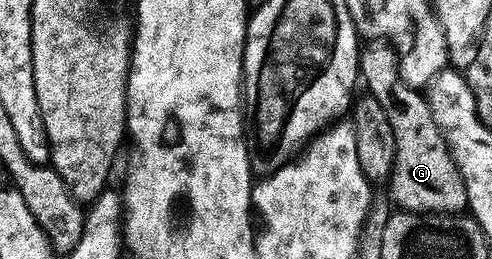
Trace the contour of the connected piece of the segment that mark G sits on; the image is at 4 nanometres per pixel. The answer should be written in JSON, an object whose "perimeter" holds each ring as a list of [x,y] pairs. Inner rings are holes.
{"perimeter":[[[372,40],[361,49],[359,77],[368,85],[367,93],[386,112],[386,120],[390,120],[390,128],[394,128],[394,144],[396,145],[396,163],[392,169],[390,187],[392,198],[400,210],[412,210],[415,214],[458,214],[467,207],[466,184],[458,172],[458,164],[446,144],[444,134],[438,128],[434,116],[428,107],[428,99],[417,87],[407,86],[400,75],[400,65],[396,59],[396,51],[383,40]]]}

